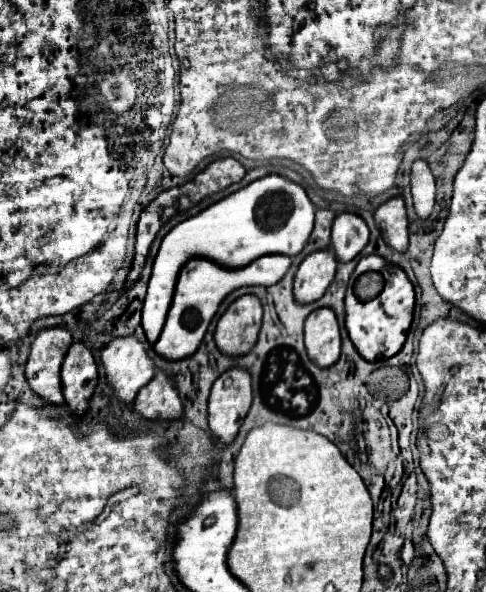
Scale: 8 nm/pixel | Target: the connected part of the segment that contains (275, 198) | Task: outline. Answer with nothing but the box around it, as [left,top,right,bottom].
[142,174,316,344]

